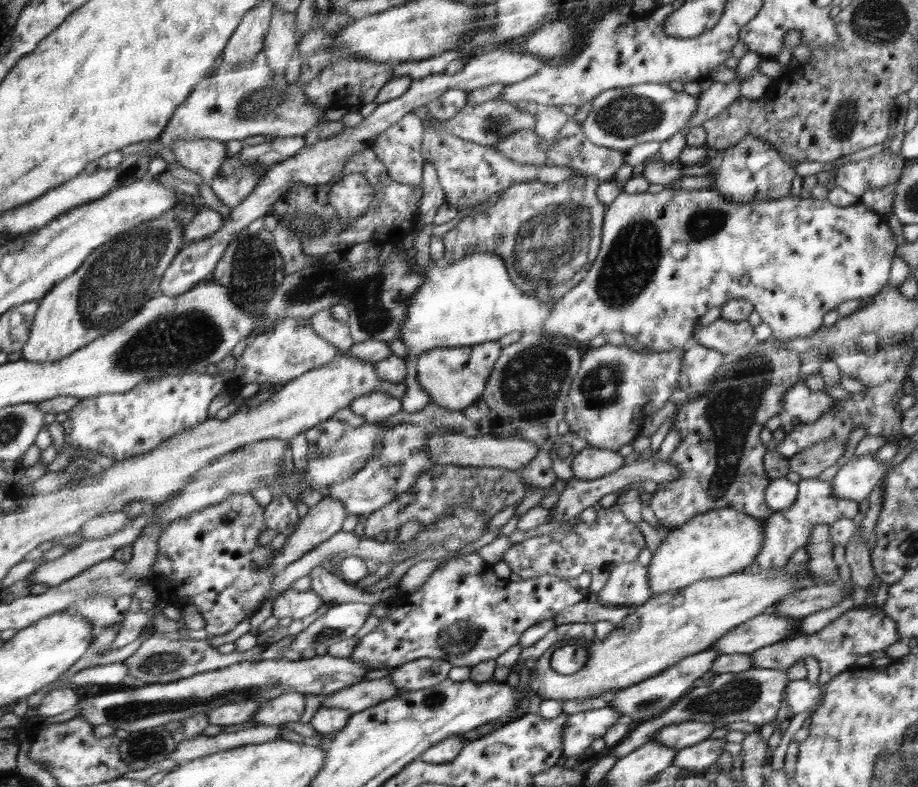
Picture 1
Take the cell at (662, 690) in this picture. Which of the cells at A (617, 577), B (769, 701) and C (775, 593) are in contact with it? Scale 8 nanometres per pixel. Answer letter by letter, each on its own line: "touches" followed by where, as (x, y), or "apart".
A: apart
B: touches (673, 704)
C: touches (666, 669)

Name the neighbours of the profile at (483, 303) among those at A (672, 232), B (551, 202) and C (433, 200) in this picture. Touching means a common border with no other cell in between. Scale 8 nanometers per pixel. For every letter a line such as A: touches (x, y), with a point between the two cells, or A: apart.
A: touches (548, 315)
B: touches (508, 274)
C: touches (421, 229)

